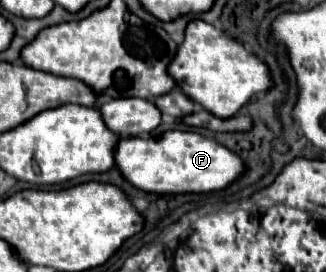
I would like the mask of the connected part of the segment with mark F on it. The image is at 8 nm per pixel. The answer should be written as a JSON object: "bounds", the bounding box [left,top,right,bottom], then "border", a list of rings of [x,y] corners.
{"bounds":[114,131,242,193],"border":[[[166,131],[160,137],[120,139],[114,151],[116,169],[136,189],[148,193],[208,193],[228,187],[242,171],[242,159],[216,143],[190,131]]]}

